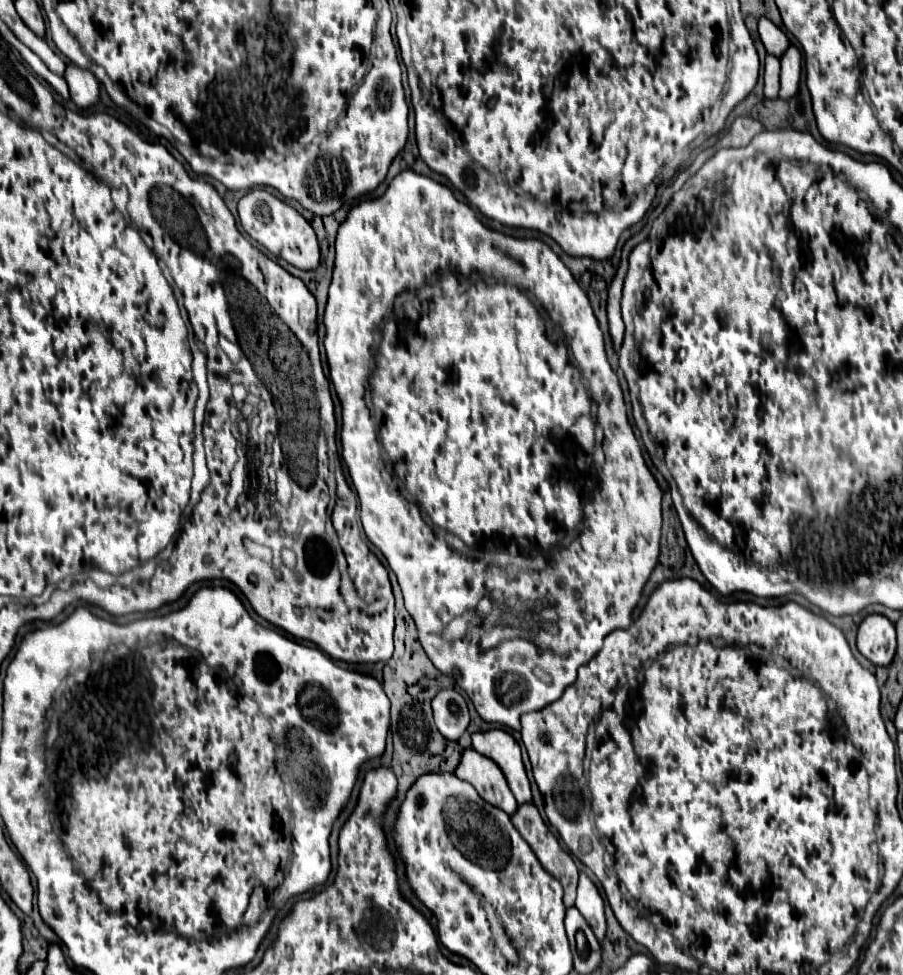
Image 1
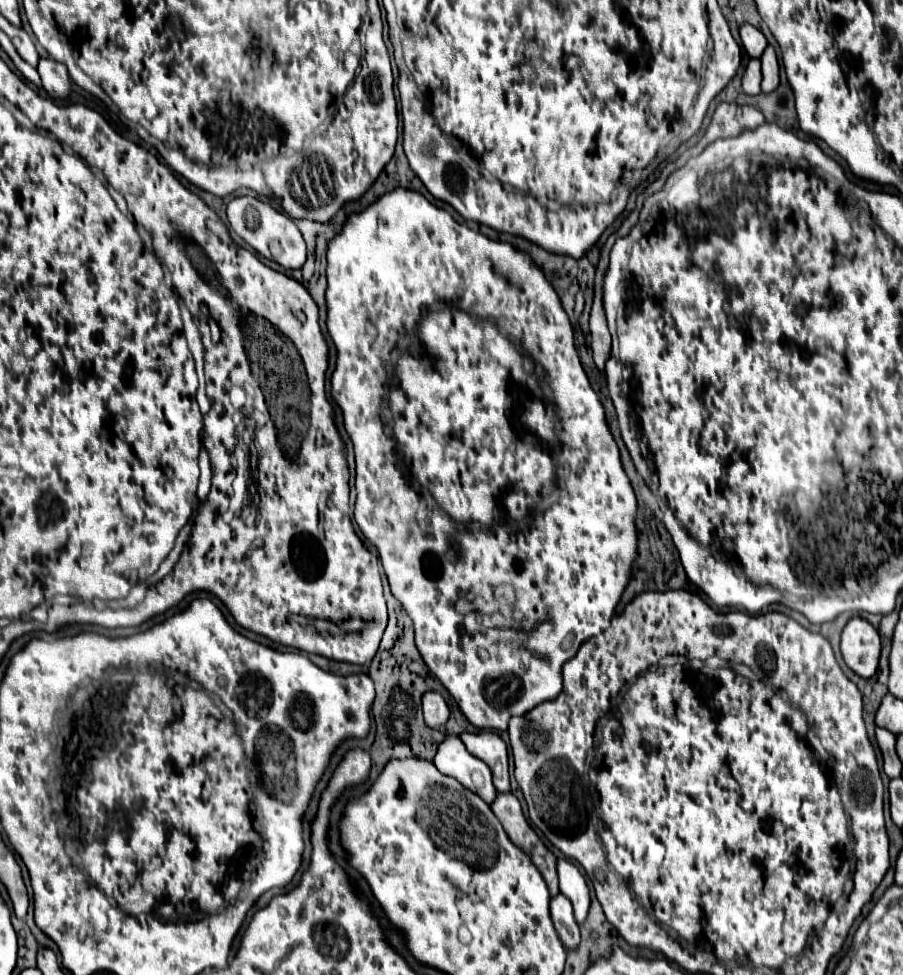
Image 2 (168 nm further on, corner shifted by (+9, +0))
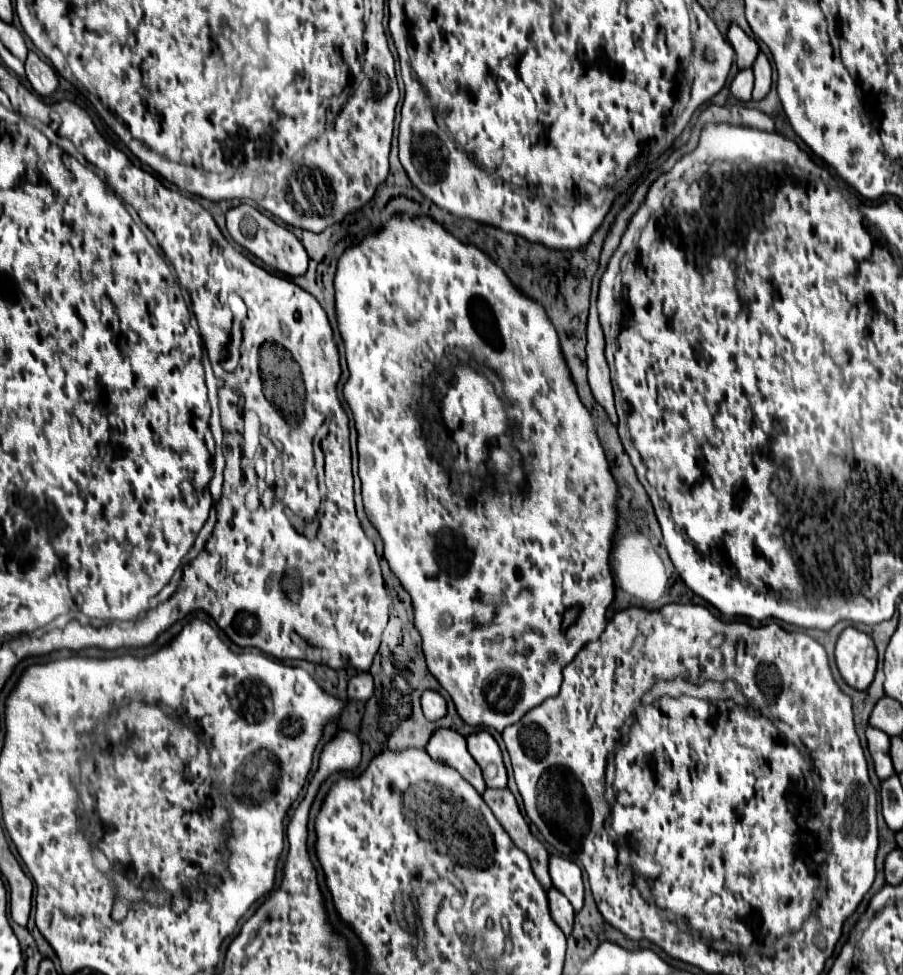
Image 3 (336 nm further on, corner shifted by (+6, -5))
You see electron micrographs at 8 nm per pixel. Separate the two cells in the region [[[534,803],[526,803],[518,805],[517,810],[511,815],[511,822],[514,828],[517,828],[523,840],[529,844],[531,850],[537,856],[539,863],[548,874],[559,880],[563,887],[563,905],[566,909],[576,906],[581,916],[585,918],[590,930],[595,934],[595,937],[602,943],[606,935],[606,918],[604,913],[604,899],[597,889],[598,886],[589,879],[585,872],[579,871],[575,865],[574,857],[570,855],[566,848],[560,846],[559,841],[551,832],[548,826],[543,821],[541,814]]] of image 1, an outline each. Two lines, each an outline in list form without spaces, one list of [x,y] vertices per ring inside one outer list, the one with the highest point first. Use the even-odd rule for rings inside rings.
[[[533,802],[518,805],[517,810],[515,810],[510,817],[512,826],[517,828],[517,831],[519,831],[523,840],[529,844],[543,869],[545,869],[548,874],[551,874],[553,878],[559,880],[564,893],[563,905],[568,909],[575,905],[579,869],[577,869],[577,866],[573,861],[574,857],[570,855],[566,848],[560,846],[559,841],[551,832],[549,832],[548,826],[545,824],[545,821],[543,821],[543,818],[539,813],[538,808]]]
[[[579,871],[574,906],[585,918],[599,943],[602,943],[606,935],[607,923],[604,913],[604,899],[597,888],[598,886],[589,879],[585,872]]]

